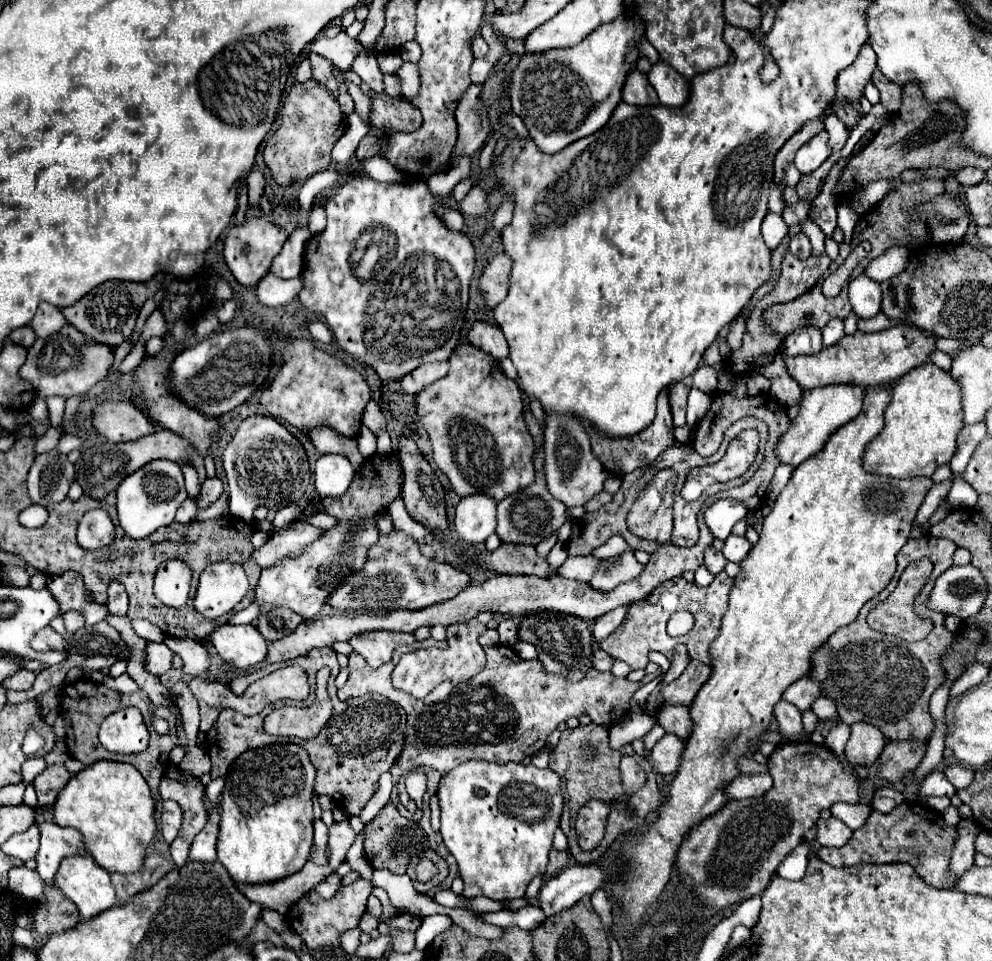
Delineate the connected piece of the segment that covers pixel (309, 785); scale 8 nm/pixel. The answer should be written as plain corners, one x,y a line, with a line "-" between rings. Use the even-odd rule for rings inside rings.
272,744
236,758
226,774
218,834
218,860
234,882
276,882
306,864
312,848
314,776
306,750
296,744

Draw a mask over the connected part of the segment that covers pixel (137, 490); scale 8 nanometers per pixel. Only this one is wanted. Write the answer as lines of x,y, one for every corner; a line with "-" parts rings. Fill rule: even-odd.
154,460
124,478
124,482
116,490
118,496
118,520
124,532
132,538
144,538
158,530
160,526
168,526
174,522
174,514
178,506
188,498
184,488
184,476
178,462
170,460

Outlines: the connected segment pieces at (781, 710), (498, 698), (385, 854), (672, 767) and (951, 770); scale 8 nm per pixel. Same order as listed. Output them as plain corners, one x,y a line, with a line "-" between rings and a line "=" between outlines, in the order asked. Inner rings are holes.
780,700
774,708
774,720
778,722
778,730
784,738
788,740
798,740
804,738
804,730
802,730
802,714
798,712
798,708
794,708
792,704
=
428,638
412,646
398,646
392,660
380,668
370,668
360,654
352,652
348,656
350,680
338,690
338,698
346,700
364,694
382,694
400,704
408,714
404,744
414,744
414,750
426,750
428,760
436,760
436,770
440,774
448,774
466,760
486,760
498,764
522,762
526,756
534,756
538,750
542,750
548,734
560,728
570,716
580,718
582,714
588,714
596,724
612,724
614,720
618,722
624,714
628,714
628,700
640,688
640,684
628,682
626,678
616,678
612,672
598,672
594,668
588,670
584,680
570,684
562,676
546,674
540,660
522,660
510,646
498,644
484,648
484,670
464,684
438,686
428,698
422,700
396,690
390,674
400,656
430,646
446,648
448,644
=
388,802
366,826
364,830
364,852
368,856
368,862
372,868
384,868
390,870
392,874
406,874
408,862
412,856
422,856
424,850
436,850
452,868
452,876
456,876
456,862
454,856
446,850
446,846
442,844
442,840
432,834
430,830
426,830
420,822
412,822
408,818
402,818
400,812
396,810
396,806
392,802
=
664,734
664,738
656,742
650,754
654,772
662,776
674,774
682,762
682,752
684,752
684,742
676,734
=
950,764
946,770
944,770
946,778
960,790
960,788
968,788
972,778
974,778
974,770
970,768
964,768
960,764

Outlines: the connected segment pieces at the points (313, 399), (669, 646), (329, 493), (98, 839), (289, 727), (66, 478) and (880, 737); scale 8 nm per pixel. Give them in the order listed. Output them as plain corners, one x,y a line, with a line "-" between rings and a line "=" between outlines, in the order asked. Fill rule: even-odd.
296,338
286,344
282,350
282,368
260,394
260,404
270,416
296,426
300,432
328,426
350,438
360,432
362,412
368,400
370,388
362,374
324,350
318,350
304,338
=
720,572
714,582
706,588
700,588
696,586
694,582
686,582
682,576
680,578
674,578
674,580
668,580
664,584
660,584
650,596
646,596
644,600
636,600
628,606
628,612
626,612
626,618
624,622
620,624
620,630
616,628
602,644
600,648
604,652
608,652
612,658
618,658
618,660
624,660
632,670
638,670
638,668
646,668
648,664
648,652
656,650
656,652
662,652
666,654
668,660
674,658
674,648
678,642
686,644
688,646
688,654
690,658
694,660
700,660
704,664
710,664
710,644
712,640
718,636
718,630
720,630
720,620
728,608
728,592
732,590
734,586
734,580
728,578
726,572
-
678,610
688,610
692,616
694,616
694,630
690,630
686,636
682,638
670,638
666,636
666,622
668,618
678,612
=
338,454
320,456
314,468
316,494
324,498
340,496
348,490
352,476
354,476
352,464
344,456
338,456
=
98,760
70,778
54,804
54,822
72,826
84,836
86,852
108,872
142,870
146,848
156,838
156,800
144,776
124,762
=
320,670
314,703
307,708
286,705
273,710
264,720
264,730
272,736
298,736
302,740
314,738
332,716
332,700
326,686
328,670
=
56,448
50,450
50,452
38,454
30,472
28,472
30,498
34,500
34,504
40,504
40,506
46,506
50,502
60,502
60,500
66,498
68,488
70,488
74,478
76,478
76,470
74,470
74,464
68,460
66,454
60,454
=
858,722
852,726
844,756
852,766
870,766
878,760
884,744
886,738
876,726

